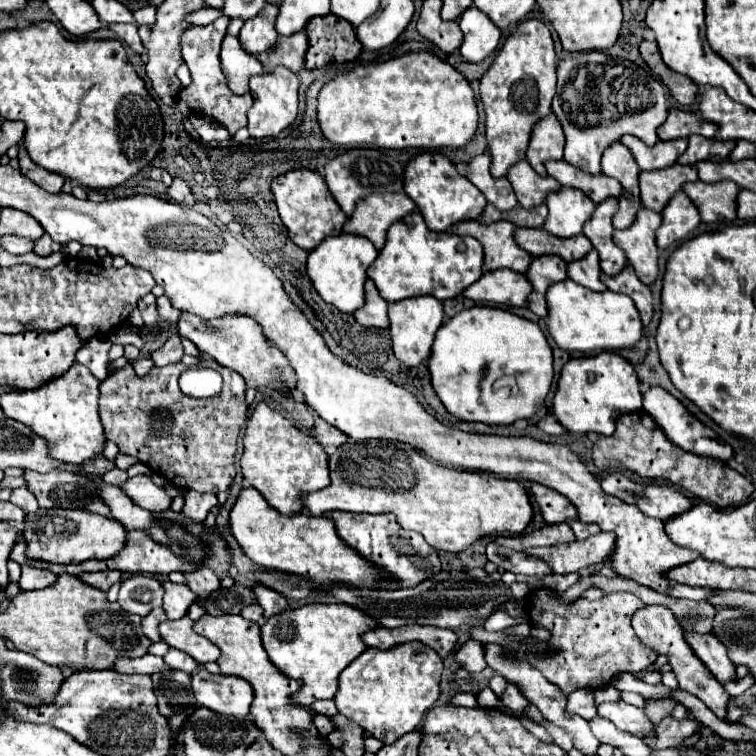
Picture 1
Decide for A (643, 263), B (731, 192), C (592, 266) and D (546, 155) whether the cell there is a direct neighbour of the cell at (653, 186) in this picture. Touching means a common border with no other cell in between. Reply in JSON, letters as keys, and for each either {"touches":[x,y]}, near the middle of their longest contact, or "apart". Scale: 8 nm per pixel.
{"A":{"touches":[651,210]},"B":{"touches":[687,182]},"C":"apart","D":"apart"}

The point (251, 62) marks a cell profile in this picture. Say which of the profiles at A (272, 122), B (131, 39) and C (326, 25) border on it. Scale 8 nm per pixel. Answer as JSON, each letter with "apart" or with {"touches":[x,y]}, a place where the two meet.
{"A":{"touches":[251,78]},"B":"apart","C":"apart"}

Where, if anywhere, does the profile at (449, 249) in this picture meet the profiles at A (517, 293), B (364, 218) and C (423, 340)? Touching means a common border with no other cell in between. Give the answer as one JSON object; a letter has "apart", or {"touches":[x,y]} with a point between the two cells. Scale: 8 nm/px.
{"A":{"touches":[473,282]},"B":{"touches":[390,227]},"C":{"touches":[417,296]}}

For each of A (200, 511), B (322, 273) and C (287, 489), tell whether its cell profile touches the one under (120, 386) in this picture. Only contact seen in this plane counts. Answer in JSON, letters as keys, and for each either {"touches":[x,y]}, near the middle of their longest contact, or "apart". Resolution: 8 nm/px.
{"A":{"touches":[201,492]},"B":"apart","C":{"touches":[245,426]}}

